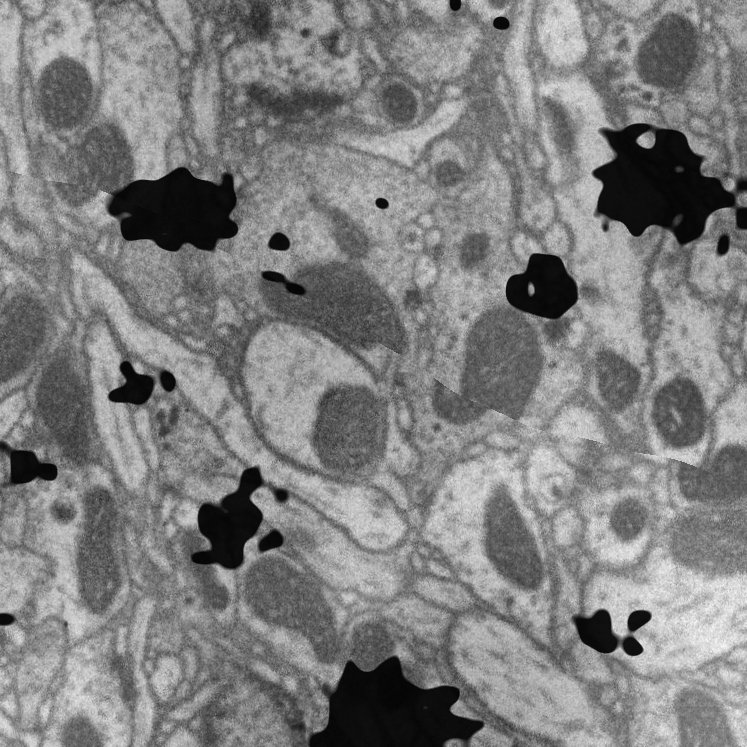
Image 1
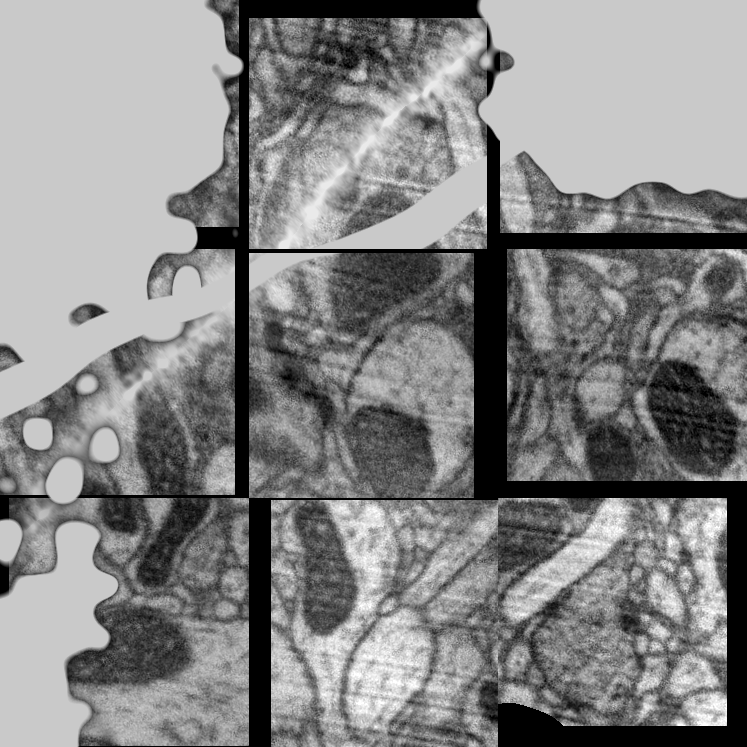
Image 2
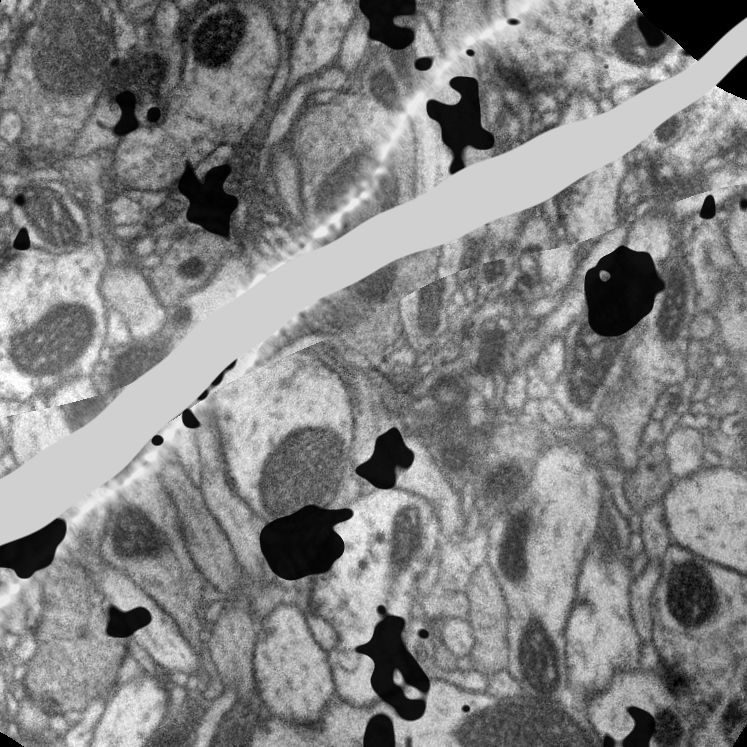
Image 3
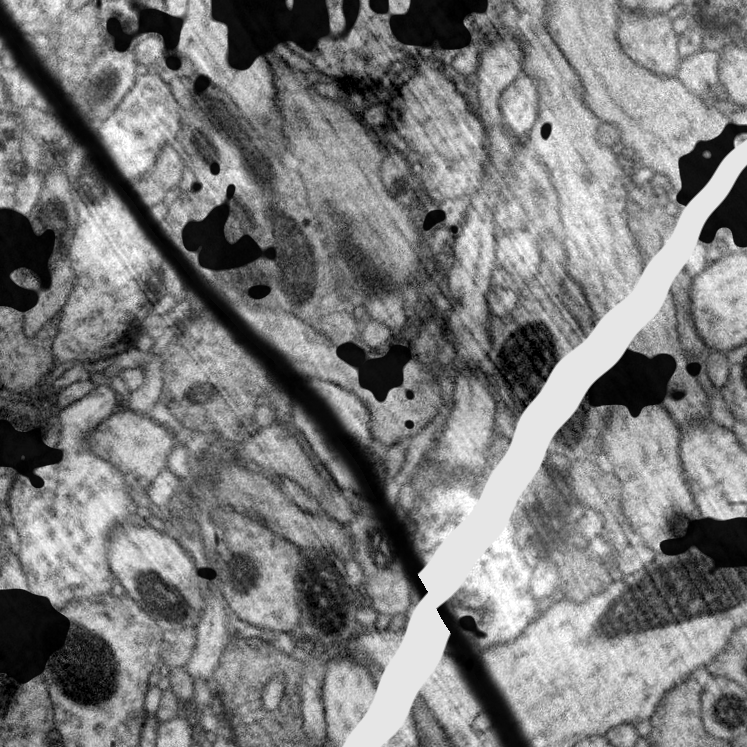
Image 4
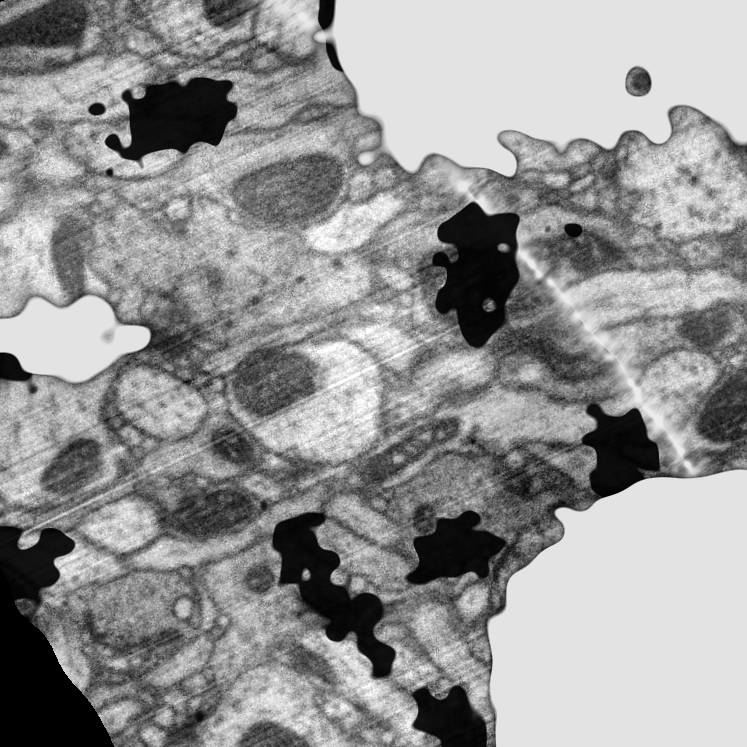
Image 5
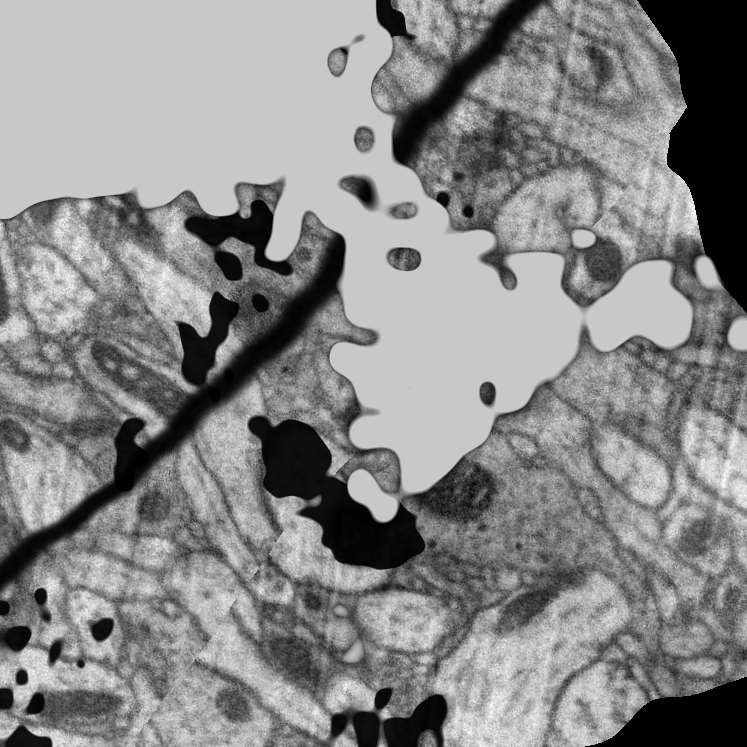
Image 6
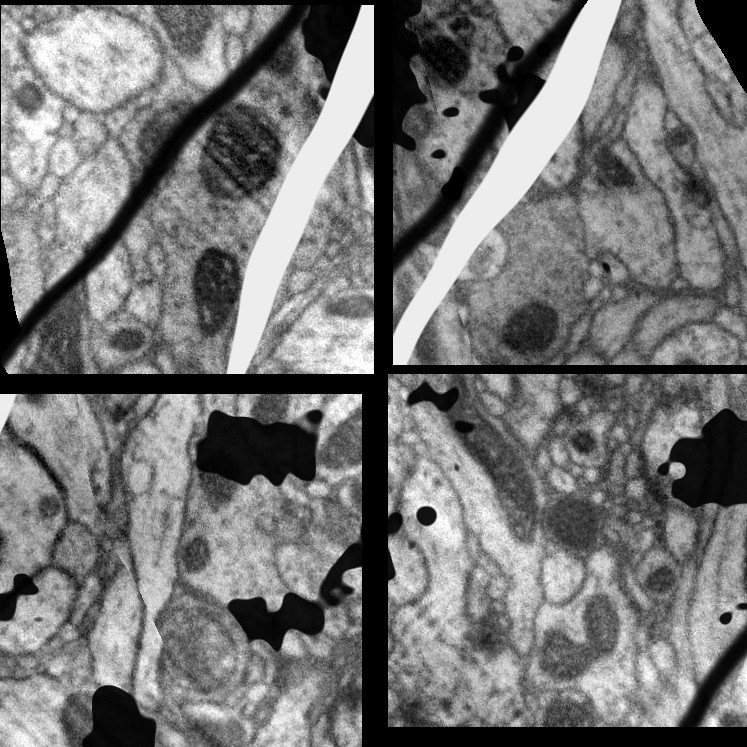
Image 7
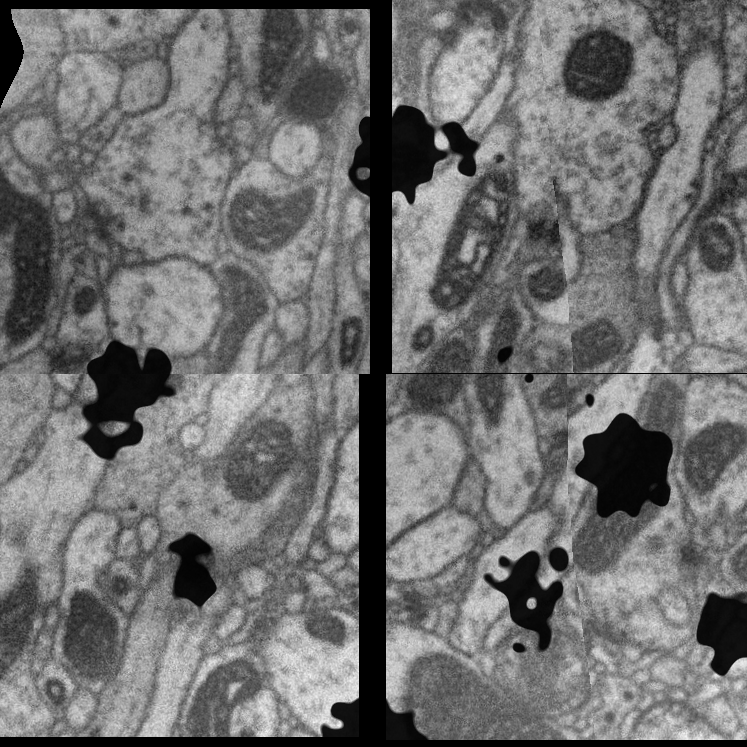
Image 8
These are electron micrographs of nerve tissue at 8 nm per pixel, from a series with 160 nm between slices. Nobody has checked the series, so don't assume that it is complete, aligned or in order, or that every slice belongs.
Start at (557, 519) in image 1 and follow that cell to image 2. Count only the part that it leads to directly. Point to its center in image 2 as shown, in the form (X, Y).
(236, 584)

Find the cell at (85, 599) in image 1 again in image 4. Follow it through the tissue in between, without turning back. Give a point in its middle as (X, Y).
(62, 506)

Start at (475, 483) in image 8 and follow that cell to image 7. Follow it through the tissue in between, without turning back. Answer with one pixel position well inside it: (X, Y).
(77, 552)

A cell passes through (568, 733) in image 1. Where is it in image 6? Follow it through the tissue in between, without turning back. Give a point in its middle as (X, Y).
(413, 623)

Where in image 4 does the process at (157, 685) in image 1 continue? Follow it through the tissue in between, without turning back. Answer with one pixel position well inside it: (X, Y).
(172, 745)

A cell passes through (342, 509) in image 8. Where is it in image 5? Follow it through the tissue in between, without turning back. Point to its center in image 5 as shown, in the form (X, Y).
(320, 403)

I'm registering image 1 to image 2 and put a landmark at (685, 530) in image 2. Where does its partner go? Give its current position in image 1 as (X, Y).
(118, 650)

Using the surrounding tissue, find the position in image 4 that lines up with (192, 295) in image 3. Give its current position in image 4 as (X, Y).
(208, 409)

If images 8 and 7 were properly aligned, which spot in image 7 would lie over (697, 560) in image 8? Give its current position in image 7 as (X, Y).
(305, 521)

